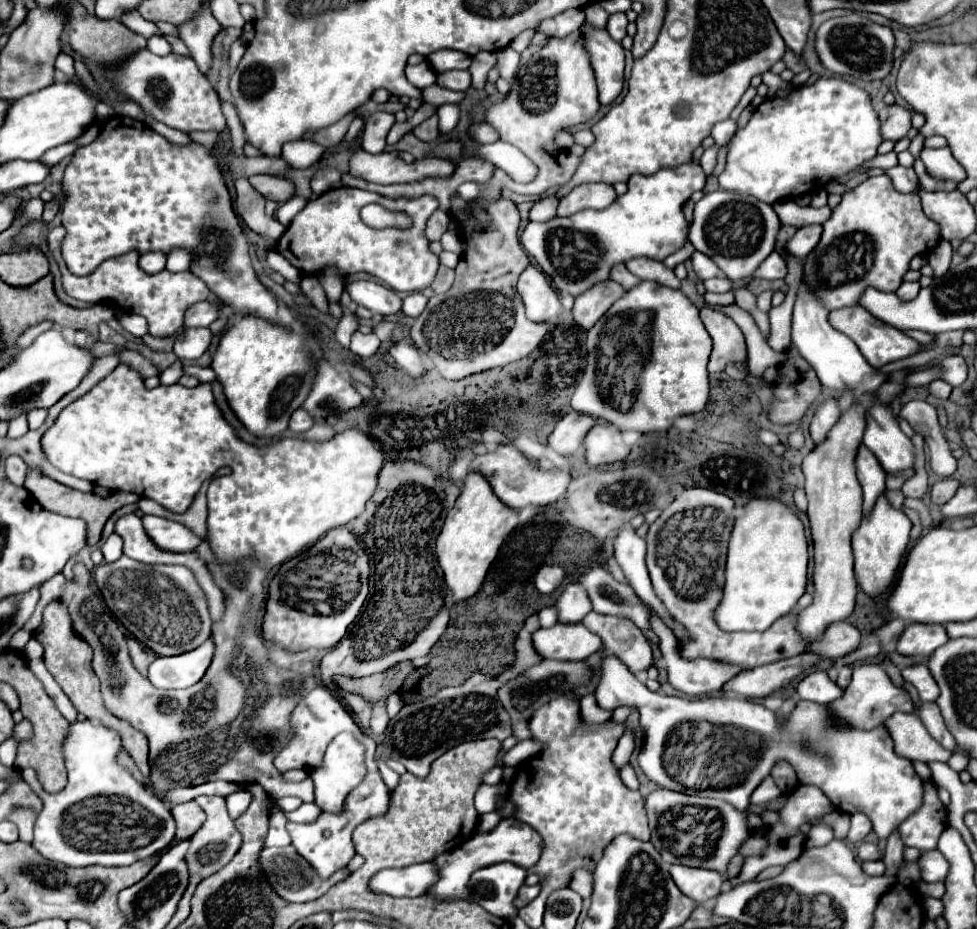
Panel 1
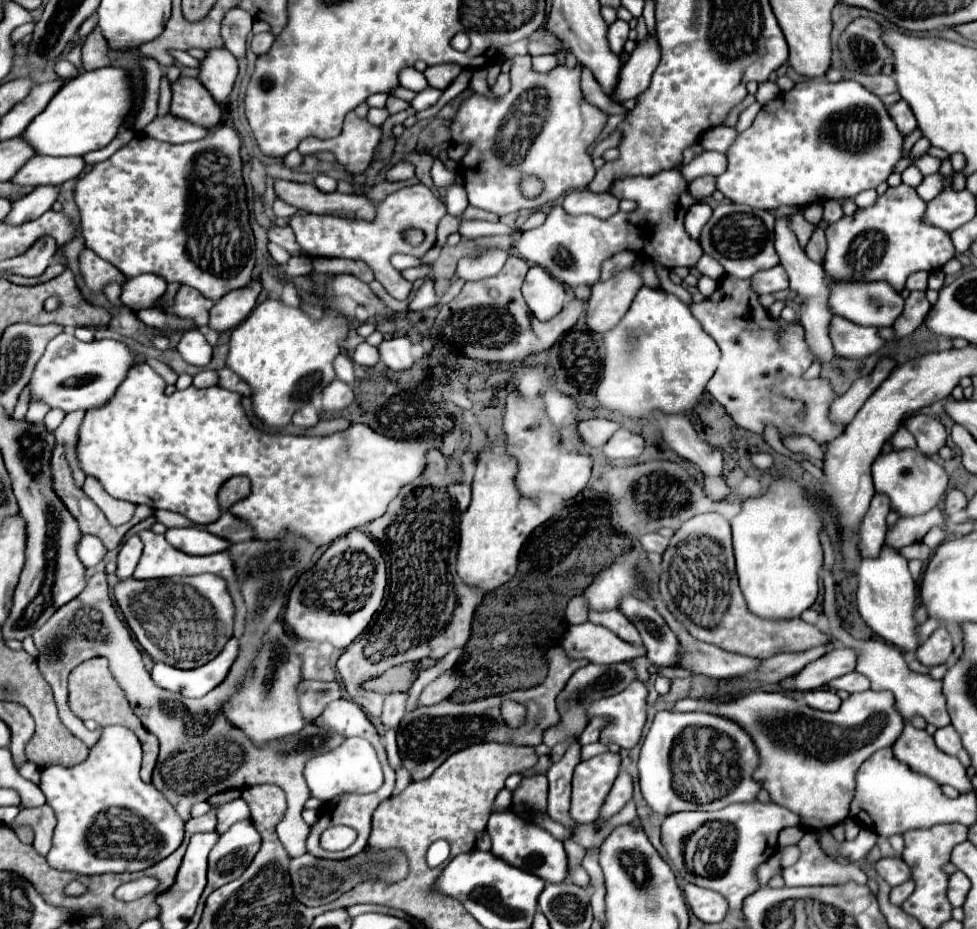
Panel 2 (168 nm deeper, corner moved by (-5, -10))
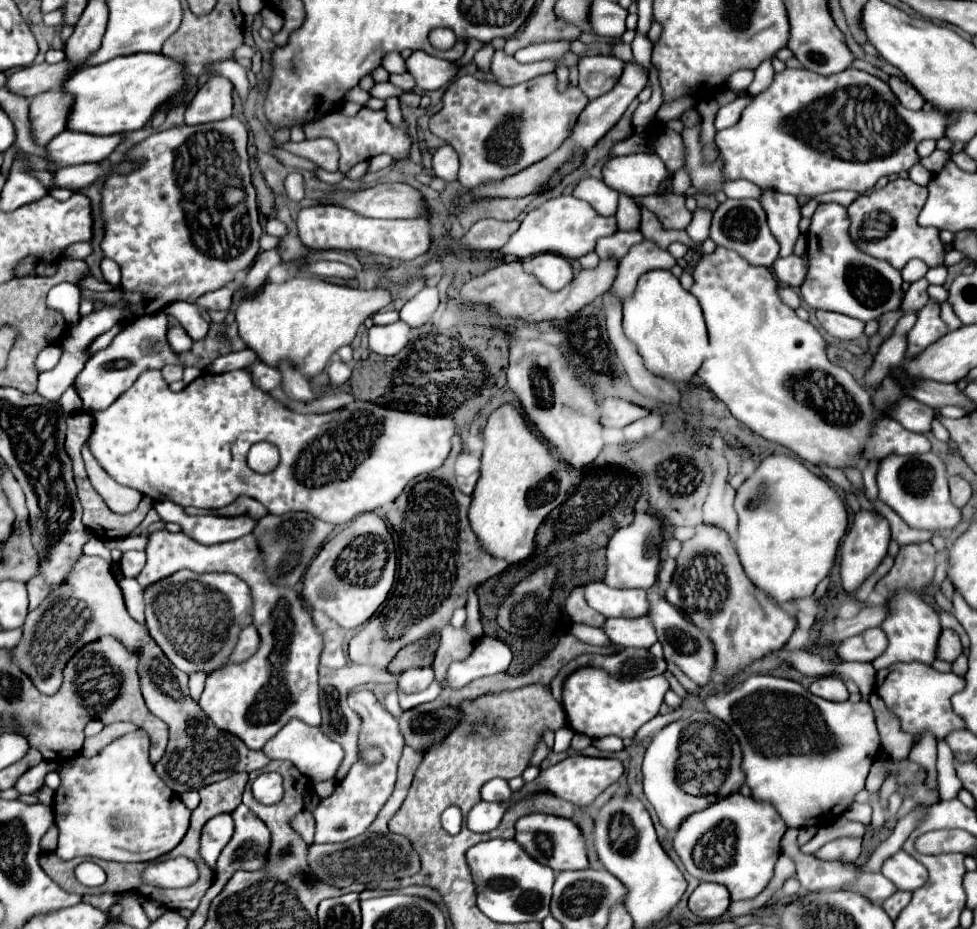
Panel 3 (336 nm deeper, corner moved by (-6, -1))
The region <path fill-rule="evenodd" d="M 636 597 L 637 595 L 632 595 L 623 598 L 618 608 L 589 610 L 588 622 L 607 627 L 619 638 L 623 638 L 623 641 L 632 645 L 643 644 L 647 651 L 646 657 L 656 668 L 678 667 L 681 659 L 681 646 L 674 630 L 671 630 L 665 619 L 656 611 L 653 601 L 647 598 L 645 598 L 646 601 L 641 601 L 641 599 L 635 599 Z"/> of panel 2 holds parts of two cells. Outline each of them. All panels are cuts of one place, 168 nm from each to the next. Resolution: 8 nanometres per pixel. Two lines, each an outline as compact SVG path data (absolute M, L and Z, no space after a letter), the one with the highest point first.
M637 595L623 598L618 608L633 624L641 636L642 644L646 647L646 657L656 668L678 667L681 659L681 646L674 630L656 611L653 601L635 599Z
M621 608L589 610L588 622L607 627L607 629L613 631L615 635L618 635L619 638L623 638L623 641L627 641L632 645L642 644L639 630L637 630L636 625L626 617L626 614L622 613Z

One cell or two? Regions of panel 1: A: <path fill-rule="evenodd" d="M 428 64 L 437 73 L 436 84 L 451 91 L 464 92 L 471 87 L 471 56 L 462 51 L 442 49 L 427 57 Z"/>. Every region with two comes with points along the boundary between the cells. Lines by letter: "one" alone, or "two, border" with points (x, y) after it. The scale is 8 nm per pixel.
A: two, border (468, 70), (452, 69), (445, 73), (437, 74)

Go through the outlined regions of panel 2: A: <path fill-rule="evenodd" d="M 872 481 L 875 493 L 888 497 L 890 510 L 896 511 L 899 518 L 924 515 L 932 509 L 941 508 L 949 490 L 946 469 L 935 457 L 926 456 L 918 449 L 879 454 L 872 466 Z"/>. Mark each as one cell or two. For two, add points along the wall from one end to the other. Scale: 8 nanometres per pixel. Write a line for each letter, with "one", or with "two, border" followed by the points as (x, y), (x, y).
A: one

